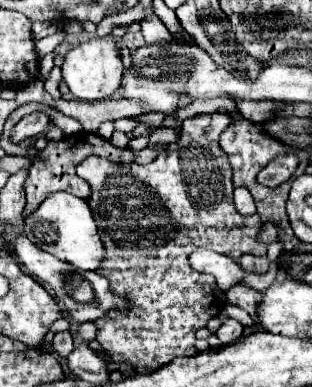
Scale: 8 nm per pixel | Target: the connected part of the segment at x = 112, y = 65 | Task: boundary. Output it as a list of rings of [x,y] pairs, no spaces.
[[[94,38],[70,50],[62,64],[62,78],[78,100],[96,102],[110,98],[122,84],[122,60],[110,38]]]

